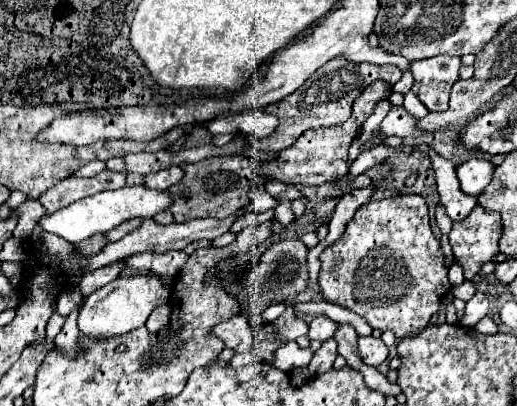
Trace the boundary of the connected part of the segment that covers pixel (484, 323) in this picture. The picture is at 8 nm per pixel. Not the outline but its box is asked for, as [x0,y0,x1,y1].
[475,316,499,334]

